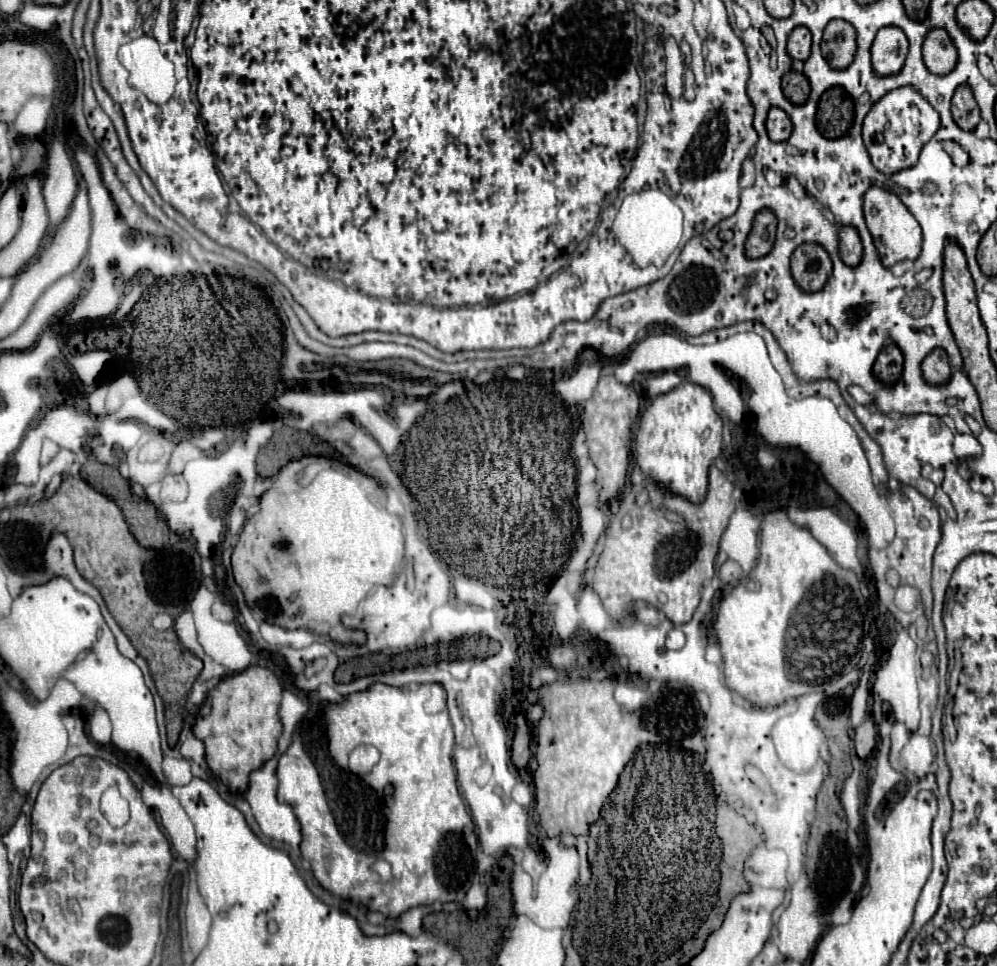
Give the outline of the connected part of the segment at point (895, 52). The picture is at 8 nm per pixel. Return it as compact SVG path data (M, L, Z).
M884 27L878 31L872 43L872 69L878 77L896 75L908 53L908 39L898 27Z

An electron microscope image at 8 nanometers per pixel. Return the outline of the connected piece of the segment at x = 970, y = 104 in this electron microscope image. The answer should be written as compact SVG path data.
M960 85L952 97L952 117L964 131L972 131L980 123L980 109L970 87Z

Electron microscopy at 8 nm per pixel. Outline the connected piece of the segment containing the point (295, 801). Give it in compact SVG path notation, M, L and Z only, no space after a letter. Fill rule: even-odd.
M376 683L366 691L348 695L342 703L316 705L316 707L310 709L306 721L294 731L294 737L292 737L292 743L290 743L288 751L278 761L278 769L276 769L276 775L278 775L278 801L290 805L294 815L298 817L298 821L302 825L300 853L302 853L304 859L310 861L312 873L324 889L328 889L336 897L362 903L370 911L380 911L382 915L386 915L390 919L396 919L398 915L402 915L404 911L408 911L412 907L464 899L464 895L470 889L472 879L476 875L478 837L476 837L476 831L474 831L476 829L474 821L472 821L470 813L466 811L464 799L458 791L456 769L454 769L454 763L452 763L452 749L454 749L454 731L452 731L452 723L450 723L448 709L446 709L446 691L438 683L424 683L424 685L410 687L410 689L398 689L398 687L390 687L390 685L384 685L384 683ZM358 745L372 745L380 751L378 765L374 765L372 773L366 775L366 777L364 775L354 775L348 769L348 755ZM376 859L386 859L392 865L392 875L394 877L392 877L390 883L378 883L378 879L374 879L374 871L370 871L370 865Z

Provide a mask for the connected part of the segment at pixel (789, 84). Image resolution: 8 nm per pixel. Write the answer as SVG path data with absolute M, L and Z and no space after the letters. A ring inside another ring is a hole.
M790 71L782 77L782 91L790 103L802 105L802 103L806 103L808 95L810 95L810 85L802 73Z

